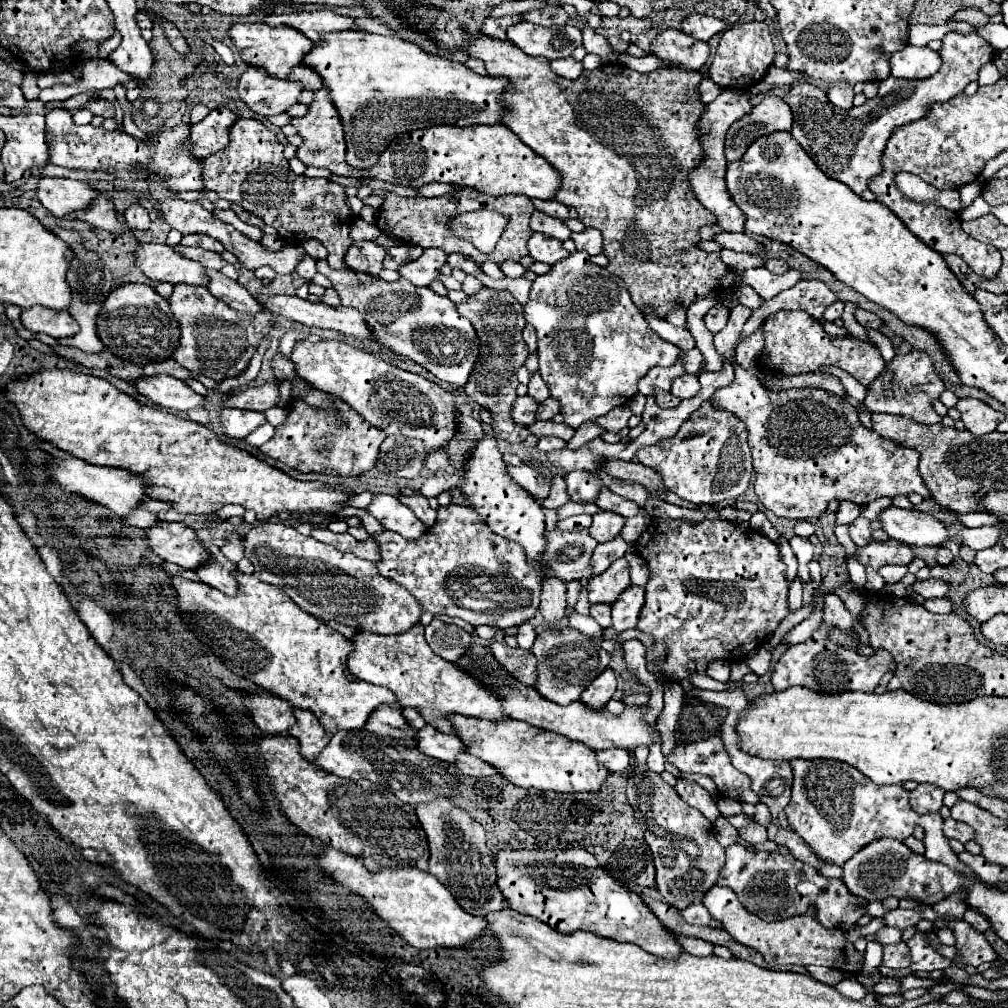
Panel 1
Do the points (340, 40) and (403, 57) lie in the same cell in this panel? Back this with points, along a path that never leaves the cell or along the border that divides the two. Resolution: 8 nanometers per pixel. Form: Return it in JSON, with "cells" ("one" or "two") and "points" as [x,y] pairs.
{"cells":"one","points":[[372,56]]}

